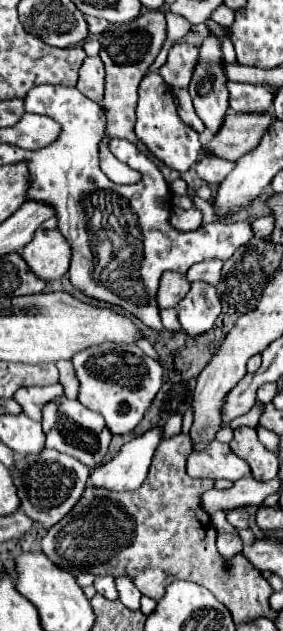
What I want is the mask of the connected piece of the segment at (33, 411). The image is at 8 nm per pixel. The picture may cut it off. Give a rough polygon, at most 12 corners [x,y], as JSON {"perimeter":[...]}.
{"perimeter":[[61,383],[17,391],[23,413],[41,421],[47,403],[65,397]]}

